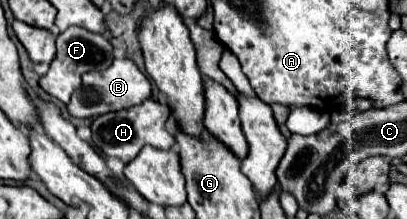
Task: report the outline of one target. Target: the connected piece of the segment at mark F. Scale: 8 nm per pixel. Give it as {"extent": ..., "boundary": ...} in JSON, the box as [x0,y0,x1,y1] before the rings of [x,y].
{"extent":[38,28,112,104],"boundary":[[[68,28],[64,32],[60,32],[56,36],[56,56],[50,64],[50,70],[46,76],[42,76],[38,80],[40,88],[44,92],[48,92],[50,96],[58,98],[60,102],[68,104],[70,100],[70,94],[80,88],[80,76],[84,72],[90,72],[90,70],[102,70],[102,68],[108,68],[112,64],[112,44],[100,36],[100,34],[92,34],[84,28]]]}

